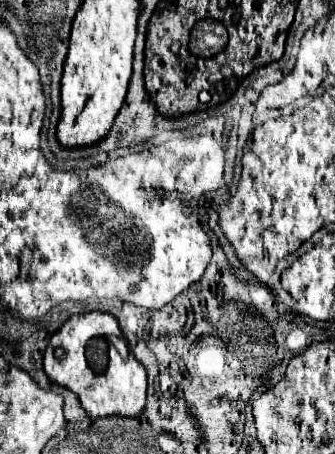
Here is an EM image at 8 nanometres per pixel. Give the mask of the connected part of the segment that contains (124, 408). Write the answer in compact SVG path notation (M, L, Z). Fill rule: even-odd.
M89 311L89 313L79 313L71 315L51 337L45 355L43 355L43 365L45 373L53 383L59 383L73 393L79 395L83 409L87 411L89 417L107 417L113 413L121 413L127 417L135 417L143 413L145 407L145 391L147 391L147 373L145 367L135 359L135 355L129 351L127 357L123 357L117 347L111 345L111 337L119 335L119 321L111 313L103 311ZM93 339L101 339L107 343L107 363L101 371L93 371L89 365L89 355L87 349ZM63 349L63 357L57 359L55 351Z

